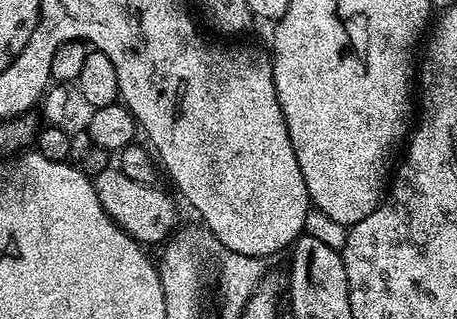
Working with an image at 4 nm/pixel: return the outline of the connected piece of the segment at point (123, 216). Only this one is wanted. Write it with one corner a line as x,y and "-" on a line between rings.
117,167
100,171
100,175
96,175
92,180
104,211
133,241
143,247
151,247
150,245
157,246
165,242
171,236
170,216
174,213
174,205
162,187
136,183
133,179
128,179
128,175
124,175

